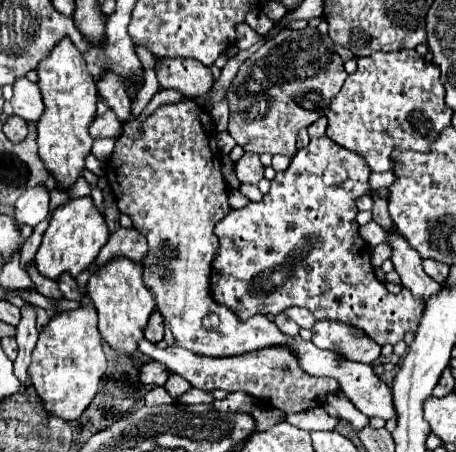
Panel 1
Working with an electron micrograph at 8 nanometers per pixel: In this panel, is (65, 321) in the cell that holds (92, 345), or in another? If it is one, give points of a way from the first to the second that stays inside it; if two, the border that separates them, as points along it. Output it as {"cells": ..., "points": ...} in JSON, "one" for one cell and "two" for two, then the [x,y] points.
{"cells":"one","points":[[78,336]]}

